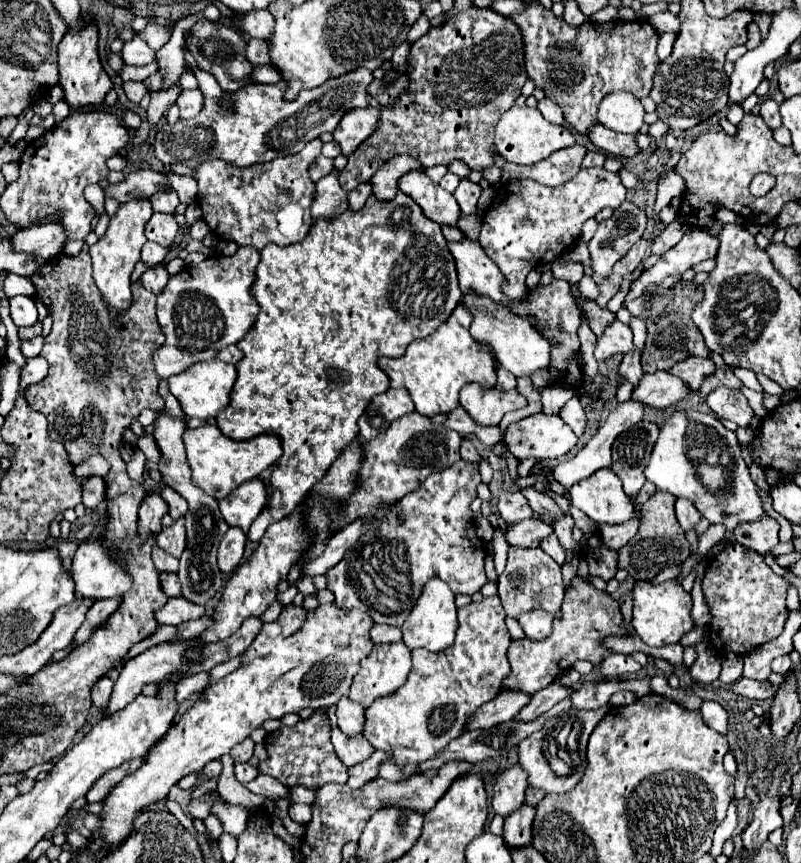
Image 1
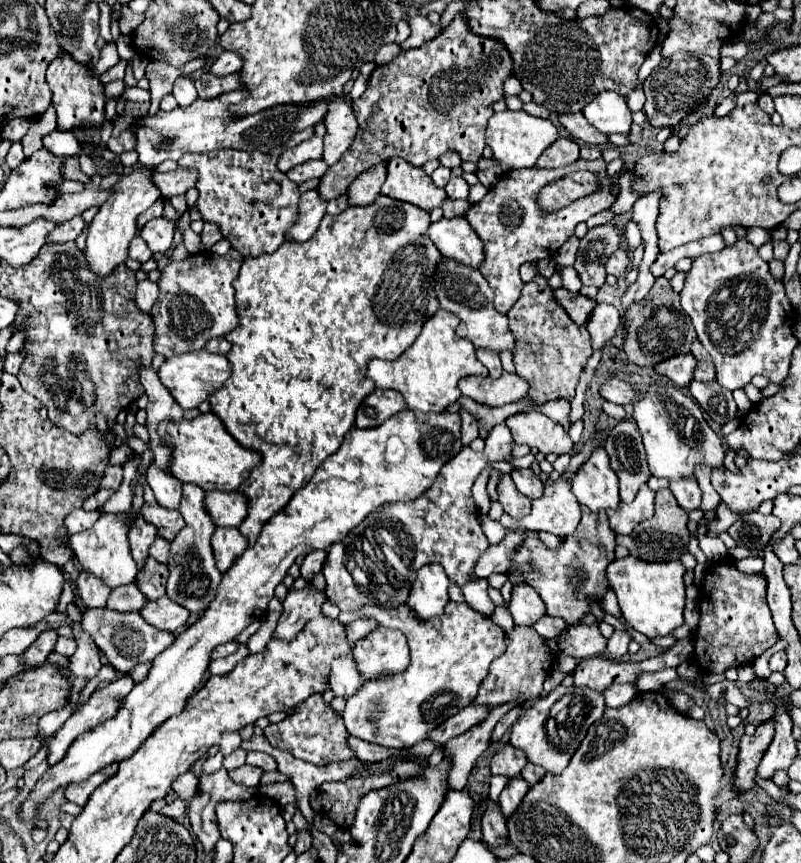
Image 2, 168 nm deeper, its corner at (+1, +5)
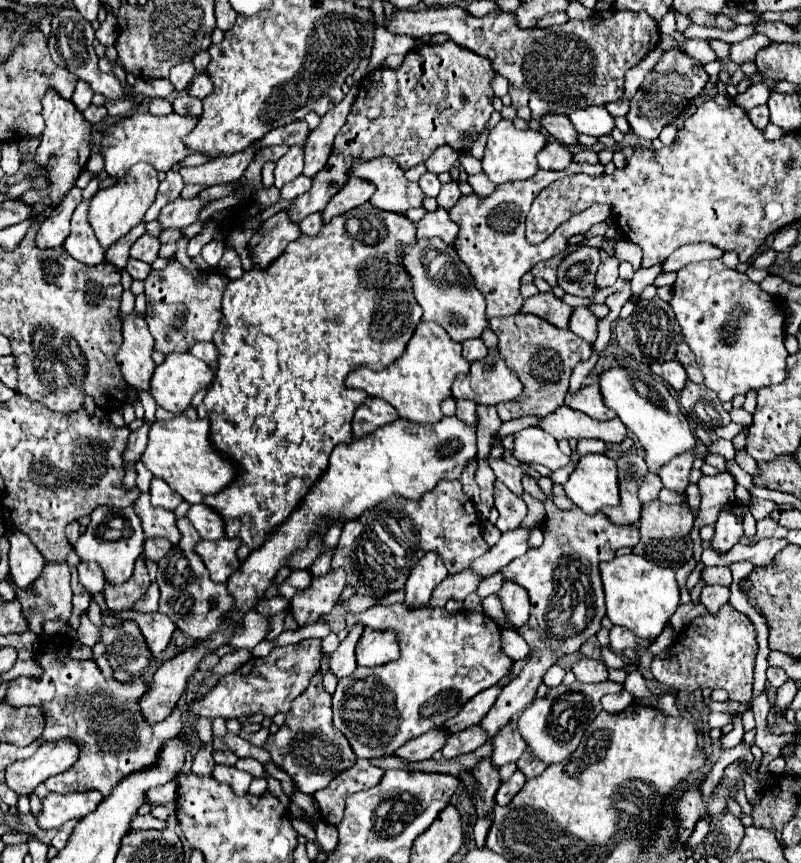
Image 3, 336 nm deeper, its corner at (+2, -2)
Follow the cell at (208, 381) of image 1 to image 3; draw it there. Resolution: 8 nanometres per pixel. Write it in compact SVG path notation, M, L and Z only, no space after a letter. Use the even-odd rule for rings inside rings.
M189 352L185 356L167 356L153 372L151 394L157 406L171 414L181 414L193 394L209 388L213 378L215 370Z

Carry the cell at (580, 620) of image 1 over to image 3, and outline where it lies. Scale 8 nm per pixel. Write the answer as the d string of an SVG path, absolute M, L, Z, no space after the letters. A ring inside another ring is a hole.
M495 684L495 686L487 688L485 692L479 692L479 694L473 696L473 700L469 700L469 702L461 708L461 712L459 712L453 720L449 720L449 724L445 724L445 726L455 734L455 732L461 732L461 730L465 730L465 728L469 728L469 726L473 726L473 724L479 724L479 722L485 718L485 714L491 710L491 706L495 704L495 700L499 698L501 690L503 690L503 688L501 688L499 684Z

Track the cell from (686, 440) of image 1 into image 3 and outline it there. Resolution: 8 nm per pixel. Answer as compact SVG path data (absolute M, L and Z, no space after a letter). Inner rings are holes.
M611 368L599 378L601 394L605 404L617 412L621 422L639 438L645 450L645 462L653 474L659 474L661 466L665 466L671 458L693 452L699 444L695 438L689 418L681 412L677 400L669 394L663 378L653 376L649 370L631 370L631 368ZM635 376L643 378L643 384L649 388L645 396L641 396L635 388Z

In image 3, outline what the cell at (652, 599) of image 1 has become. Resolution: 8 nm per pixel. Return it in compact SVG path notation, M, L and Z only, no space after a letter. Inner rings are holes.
M635 554L603 562L601 578L609 620L631 630L637 638L655 640L679 606L679 584L675 580L675 570L655 566Z

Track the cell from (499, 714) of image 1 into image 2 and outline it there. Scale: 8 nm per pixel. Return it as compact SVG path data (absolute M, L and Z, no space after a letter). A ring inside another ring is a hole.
M468 705L466 709L460 709L460 713L450 717L450 721L444 721L442 725L438 725L438 729L434 729L428 739L438 745L446 745L446 741L466 733L470 727L474 727L482 719L486 719L488 711L490 711L490 707L484 707L484 705Z

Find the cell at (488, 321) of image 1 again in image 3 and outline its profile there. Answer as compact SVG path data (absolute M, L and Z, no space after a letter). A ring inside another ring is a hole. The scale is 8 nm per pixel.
M417 240L415 246L405 246L403 264L413 276L413 290L423 308L423 318L441 324L455 342L481 338L489 320L485 316L485 298L477 290L469 268L459 260L457 252L443 240Z

